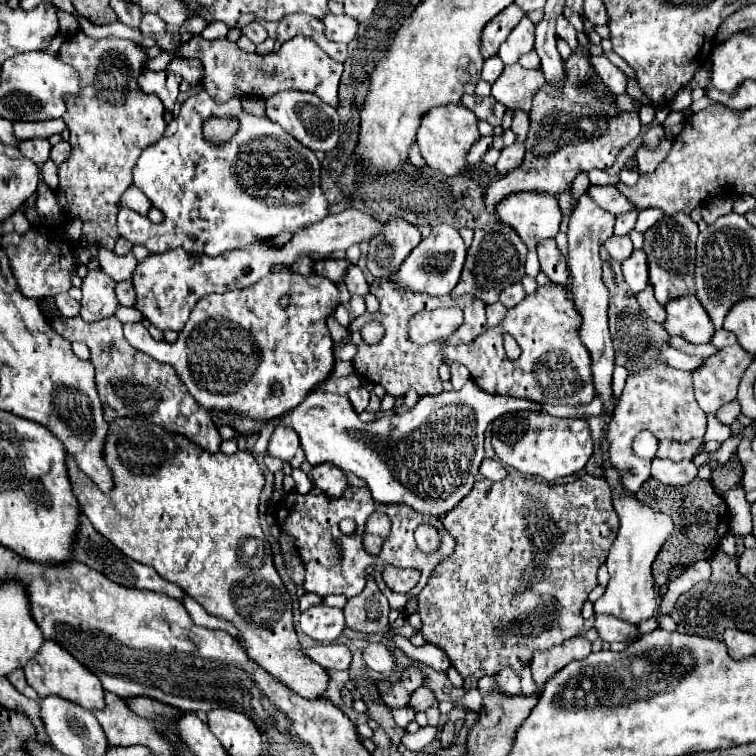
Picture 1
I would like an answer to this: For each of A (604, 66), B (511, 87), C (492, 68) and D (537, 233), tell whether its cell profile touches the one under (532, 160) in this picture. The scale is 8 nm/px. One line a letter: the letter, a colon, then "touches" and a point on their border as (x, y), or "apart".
A: touches (593, 68)
B: touches (532, 96)
C: apart
D: touches (525, 190)

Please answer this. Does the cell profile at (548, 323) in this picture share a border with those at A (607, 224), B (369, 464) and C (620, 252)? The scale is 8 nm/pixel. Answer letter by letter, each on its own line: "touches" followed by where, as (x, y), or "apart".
A: touches (585, 347)
B: touches (502, 394)
C: apart

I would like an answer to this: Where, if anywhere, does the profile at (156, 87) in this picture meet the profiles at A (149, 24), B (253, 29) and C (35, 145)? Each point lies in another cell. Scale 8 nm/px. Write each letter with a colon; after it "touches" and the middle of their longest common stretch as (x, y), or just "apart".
A: apart
B: apart
C: apart

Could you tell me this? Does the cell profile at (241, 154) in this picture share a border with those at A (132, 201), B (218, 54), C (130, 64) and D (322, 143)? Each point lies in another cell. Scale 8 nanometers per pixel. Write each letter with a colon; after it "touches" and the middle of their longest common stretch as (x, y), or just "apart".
A: touches (144, 194)
B: touches (213, 98)
C: touches (139, 154)
D: touches (290, 134)

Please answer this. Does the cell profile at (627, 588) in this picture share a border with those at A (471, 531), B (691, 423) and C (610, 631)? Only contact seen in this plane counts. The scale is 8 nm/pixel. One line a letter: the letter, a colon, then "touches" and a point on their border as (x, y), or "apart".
A: touches (617, 517)
B: touches (616, 466)
C: touches (618, 618)

